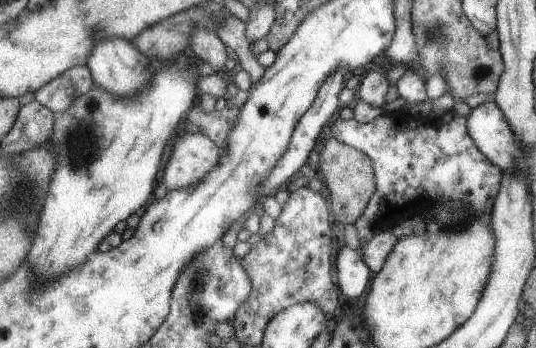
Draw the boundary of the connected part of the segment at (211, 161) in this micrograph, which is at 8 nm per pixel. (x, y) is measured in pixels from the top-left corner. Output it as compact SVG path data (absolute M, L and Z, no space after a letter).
M186 132L174 144L163 184L169 191L199 186L211 170L221 166L219 162L223 162L223 152L209 136Z

